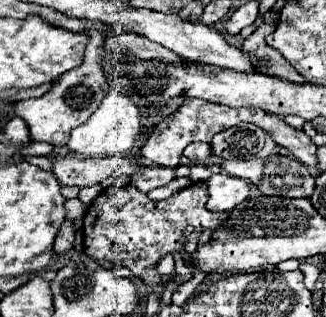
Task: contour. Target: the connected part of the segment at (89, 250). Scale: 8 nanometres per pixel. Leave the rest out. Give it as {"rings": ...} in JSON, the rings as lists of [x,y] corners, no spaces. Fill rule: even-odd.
{"rings":[[[205,183],[189,185],[187,189],[175,193],[165,201],[151,201],[145,193],[137,191],[133,185],[127,187],[111,187],[105,189],[87,209],[83,219],[83,247],[85,253],[93,259],[105,259],[111,263],[125,265],[139,277],[145,285],[157,287],[167,285],[171,277],[161,277],[157,273],[157,261],[165,253],[183,251],[185,237],[183,231],[187,225],[193,225],[197,231],[205,227],[215,229],[227,219],[227,213],[205,211],[207,187]],[[163,213],[163,215],[161,215]]]}

